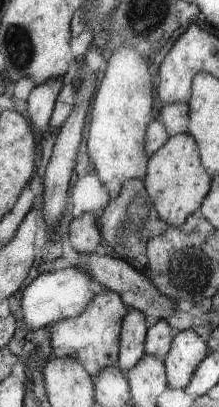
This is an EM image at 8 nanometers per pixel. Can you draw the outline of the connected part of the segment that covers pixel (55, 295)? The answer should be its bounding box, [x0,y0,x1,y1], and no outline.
[22,268,96,330]

